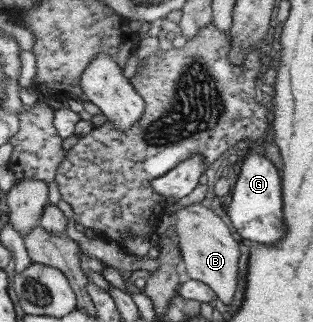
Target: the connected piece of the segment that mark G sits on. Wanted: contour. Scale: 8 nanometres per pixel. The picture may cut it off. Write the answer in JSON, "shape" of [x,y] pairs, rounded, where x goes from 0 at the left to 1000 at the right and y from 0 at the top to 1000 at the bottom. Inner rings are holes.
{"shape":[[[792,469],[780,494],[760,503],[760,537],[754,571],[748,571],[741,599],[741,630],[725,649],[728,671],[741,686],[741,699],[780,742],[796,742],[818,758],[879,758],[907,727],[907,627],[901,627],[901,559],[895,531],[847,484],[831,481],[818,469]]]}

